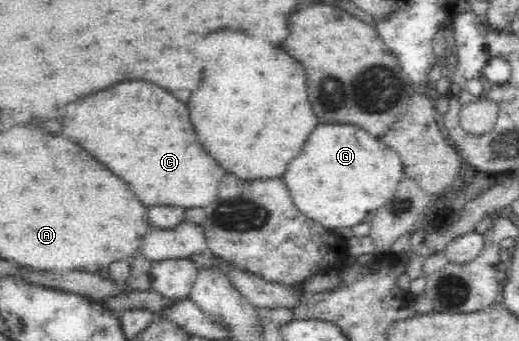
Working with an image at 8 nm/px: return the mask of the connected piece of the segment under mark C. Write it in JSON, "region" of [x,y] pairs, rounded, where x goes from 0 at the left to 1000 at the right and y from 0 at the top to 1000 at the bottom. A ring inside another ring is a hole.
{"region":[[[283,238],[222,243],[148,302],[129,308],[129,343],[118,355],[121,396],[152,419],[191,478],[198,478],[225,519],[245,531],[249,554],[283,610],[299,601],[326,601],[356,616],[372,607],[395,610],[418,578],[418,548],[434,501],[422,490],[422,478],[410,460],[399,455],[399,443],[391,443],[391,425],[376,402],[376,384],[364,361],[364,326],[349,302],[356,302],[368,273],[358,264],[337,273],[345,296],[337,290],[337,279],[329,279],[326,267],[314,267],[299,243],[283,243]]]}

